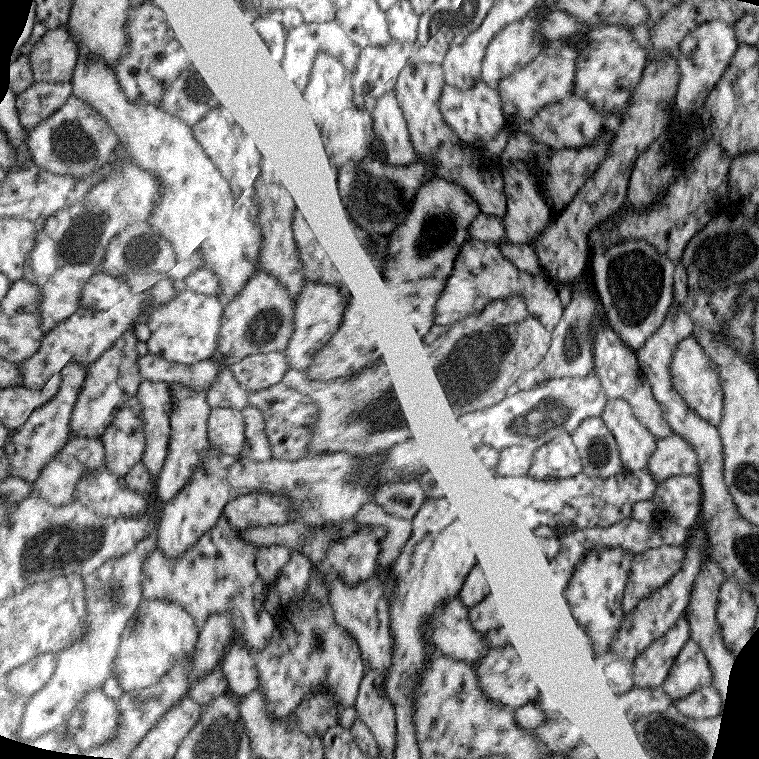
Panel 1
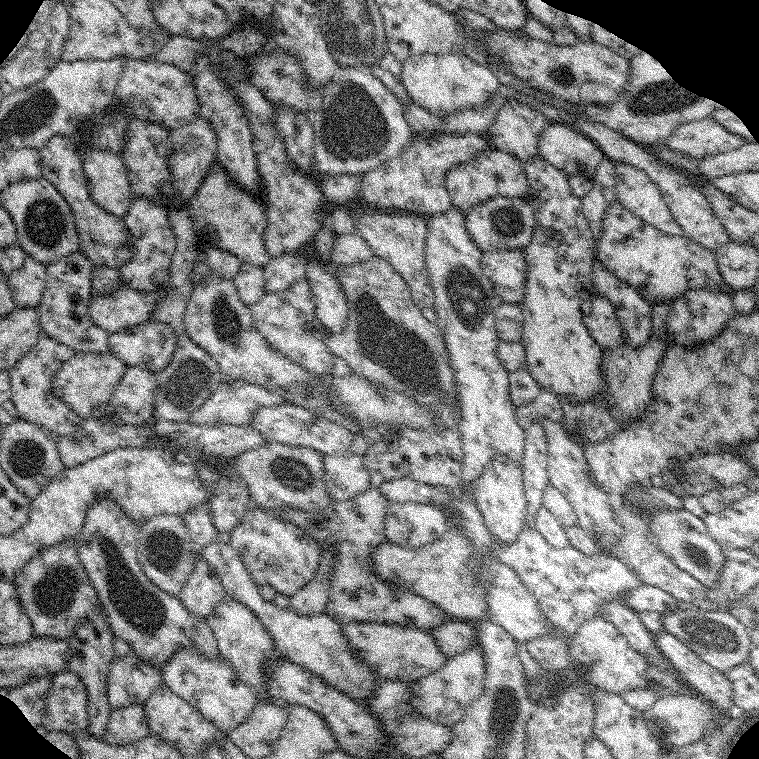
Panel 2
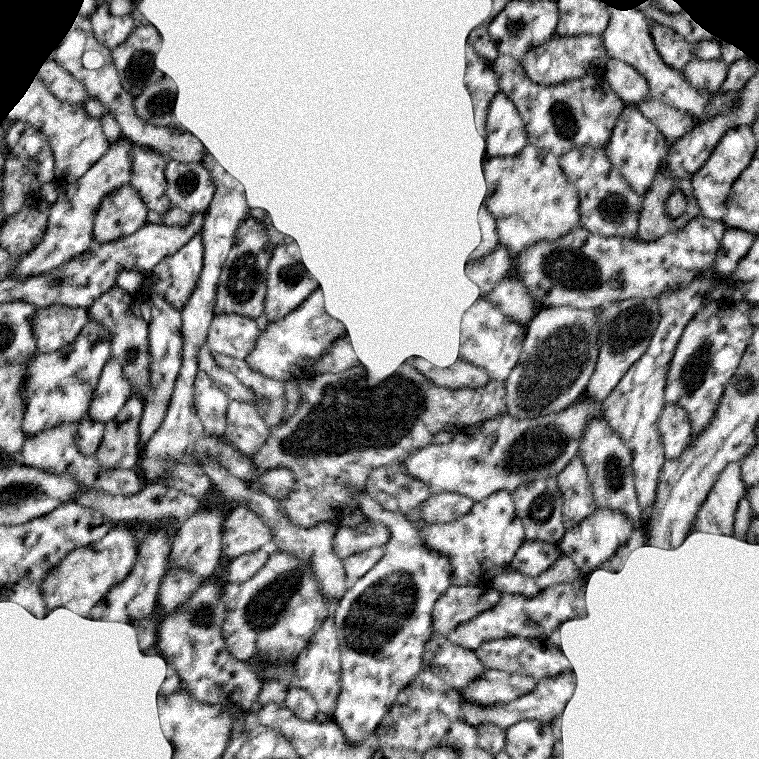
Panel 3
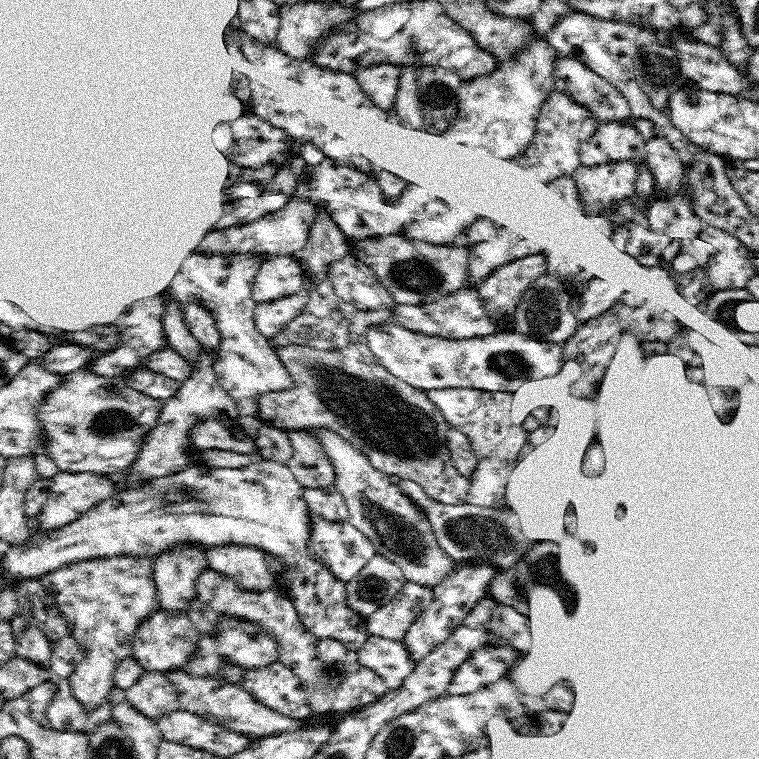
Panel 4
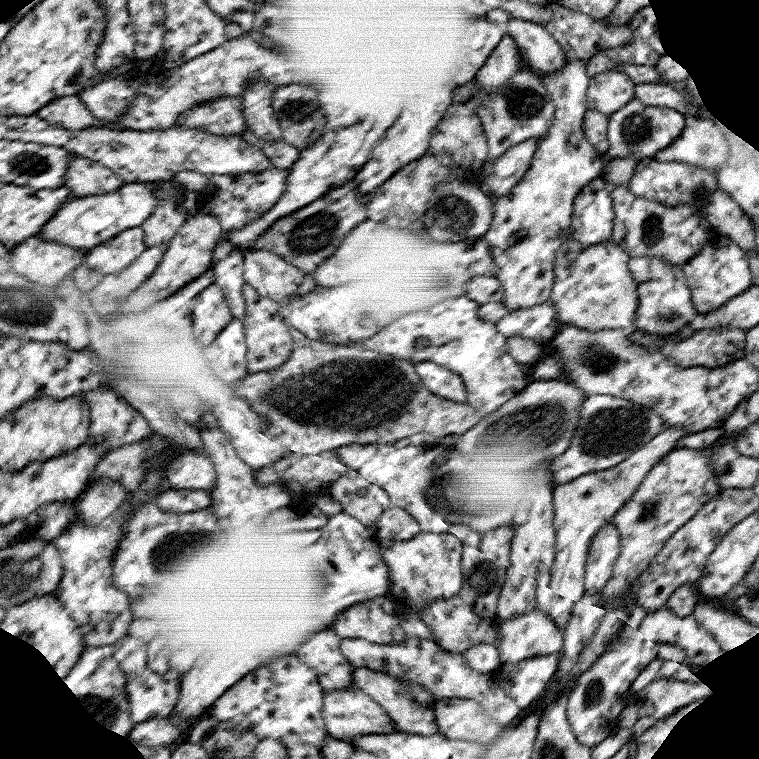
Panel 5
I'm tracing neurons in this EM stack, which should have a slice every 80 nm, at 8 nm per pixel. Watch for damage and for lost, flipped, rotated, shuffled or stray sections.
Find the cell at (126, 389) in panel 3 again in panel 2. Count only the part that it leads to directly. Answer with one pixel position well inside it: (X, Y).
(394, 652)

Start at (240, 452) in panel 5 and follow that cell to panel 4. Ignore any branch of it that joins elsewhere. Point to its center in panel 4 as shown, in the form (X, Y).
(249, 366)

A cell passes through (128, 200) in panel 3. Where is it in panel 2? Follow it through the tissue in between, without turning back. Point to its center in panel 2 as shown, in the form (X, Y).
(200, 594)

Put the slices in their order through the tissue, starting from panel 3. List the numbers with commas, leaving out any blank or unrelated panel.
3, 5, 4, 1, 2

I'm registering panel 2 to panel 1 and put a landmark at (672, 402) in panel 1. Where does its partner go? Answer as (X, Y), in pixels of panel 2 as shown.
(463, 114)

